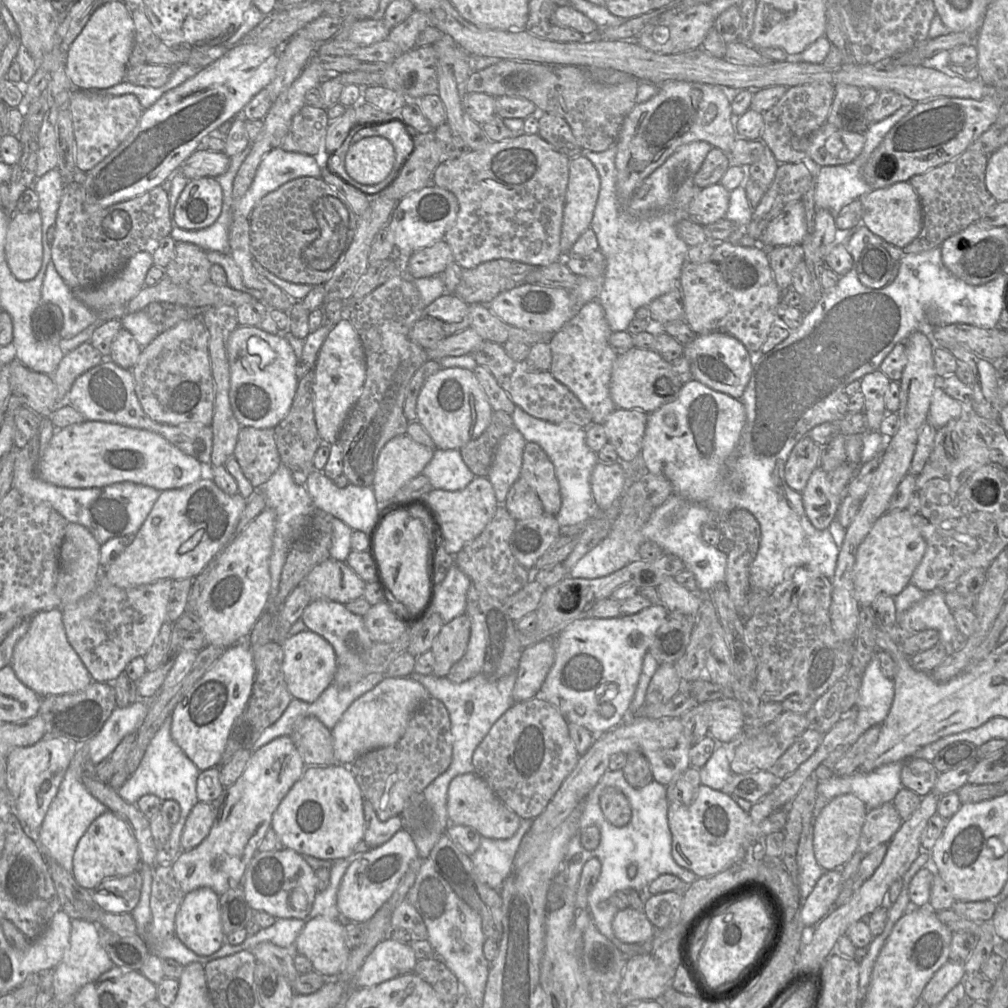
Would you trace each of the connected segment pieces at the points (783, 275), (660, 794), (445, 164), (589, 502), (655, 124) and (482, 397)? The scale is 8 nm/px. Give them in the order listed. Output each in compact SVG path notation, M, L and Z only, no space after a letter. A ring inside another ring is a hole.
M800 244L778 246L769 249L770 267L778 287L785 291L792 287L792 273L804 261L804 250Z
M607 770L580 807L579 830L568 843L567 854L559 874L564 879L567 888L576 890L585 863L592 858L600 860L601 871L596 883L588 893L588 908L598 931L612 941L627 957L640 953L641 947L623 943L615 937L612 922L619 910L609 902L610 897L617 891L646 890L652 881L663 874L674 875L687 886L698 879L694 873L678 866L671 856L671 833L667 822L668 805L666 786L652 780L643 788L634 788L626 781L622 770ZM607 787L619 789L629 802L631 819L623 827L613 826L602 813L599 800ZM590 826L599 829L600 842L595 849L586 850L580 841L580 831Z
M524 133L500 142L490 141L483 149L457 158L444 159L434 171L432 184L450 191L458 201L456 222L443 238L452 250L454 261L462 269L471 269L497 259L534 267L563 261L560 240L570 160L538 134Z
M519 406L515 407L511 417L514 427L523 435L526 442L537 443L554 465L562 499L560 511L556 515L560 527L586 524L597 514L590 477L598 458L586 444L585 428L573 423L547 422L527 414Z
M668 80L659 84L656 95L636 104L626 116L614 145L617 147L616 189L623 206L640 184L685 144L706 141L729 155L738 137L734 120L731 92L721 86L683 80Z
M450 367L440 369L427 379L417 399L416 413L417 421L431 436L437 449L460 450L482 435L490 424L493 410L474 372Z

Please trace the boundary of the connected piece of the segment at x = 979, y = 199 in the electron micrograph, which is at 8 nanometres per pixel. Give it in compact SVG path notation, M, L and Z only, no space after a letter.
M966 150L959 157L909 180L920 199L922 228L919 234L902 248L905 254L941 247L948 237L977 222L997 205L997 199L988 191L985 183L988 158L987 154Z

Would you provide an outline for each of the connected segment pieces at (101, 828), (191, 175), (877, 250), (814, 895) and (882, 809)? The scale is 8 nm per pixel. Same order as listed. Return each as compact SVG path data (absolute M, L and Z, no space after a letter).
M107 810L97 817L80 838L73 856L72 875L76 882L87 890L96 888L101 882L122 878L140 867L139 847L126 822Z
M198 148L181 165L179 171L190 181L201 177L217 177L229 167L230 157L224 152Z
M880 245L867 246L857 262L857 274L860 282L867 287L880 289L889 284L894 276L893 259L890 253Z
M840 870L824 871L801 906L800 918L805 927L815 927L833 908L840 893Z
M892 802L867 810L858 843L858 851L869 854L879 845L888 844L903 820Z

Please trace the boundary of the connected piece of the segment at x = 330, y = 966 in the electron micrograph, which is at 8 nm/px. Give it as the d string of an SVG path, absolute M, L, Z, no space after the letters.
M317 916L309 920L296 938L294 950L307 957L314 971L325 977L342 973L351 949L346 944L345 921Z

